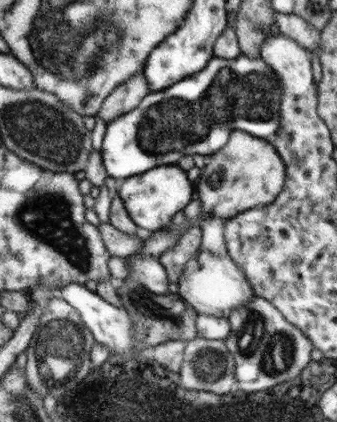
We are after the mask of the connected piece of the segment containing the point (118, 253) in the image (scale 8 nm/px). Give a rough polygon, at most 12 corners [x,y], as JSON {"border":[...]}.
{"border":[[110,222],[98,226],[110,257],[129,258],[150,238],[121,232]]}

